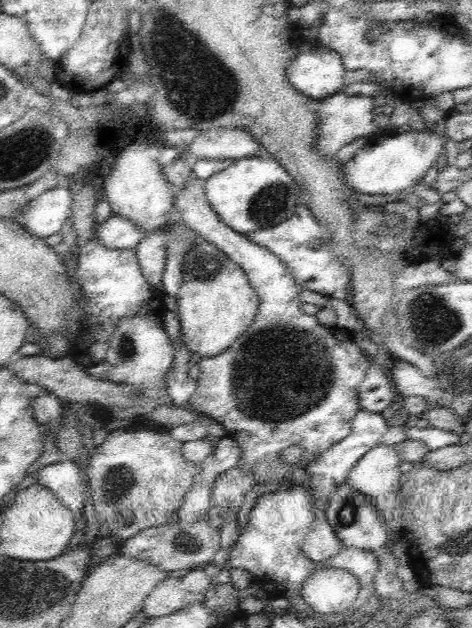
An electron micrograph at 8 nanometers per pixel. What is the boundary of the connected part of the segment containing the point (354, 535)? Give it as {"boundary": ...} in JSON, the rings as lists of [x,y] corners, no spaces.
{"boundary":[[[346,482],[332,489],[327,500],[326,519],[328,525],[332,526],[336,537],[344,544],[344,547],[374,552],[387,544],[390,535],[389,526],[364,494],[354,490]]]}

